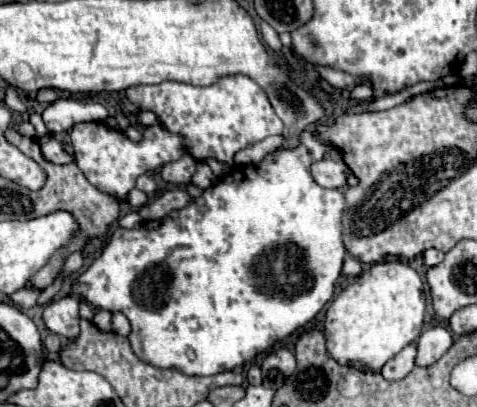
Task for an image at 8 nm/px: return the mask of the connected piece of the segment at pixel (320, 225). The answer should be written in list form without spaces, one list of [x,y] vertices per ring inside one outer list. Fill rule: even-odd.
[[[301,132],[297,148],[291,148],[291,150],[277,148],[269,152],[257,166],[233,166],[229,174],[225,174],[213,186],[203,190],[199,198],[191,198],[191,202],[185,208],[169,212],[163,220],[145,222],[137,230],[117,228],[111,236],[111,242],[105,246],[103,254],[89,266],[87,272],[81,274],[81,278],[75,280],[71,290],[79,294],[83,300],[89,300],[91,304],[95,304],[97,308],[103,308],[109,312],[123,312],[131,322],[131,332],[127,338],[131,342],[133,352],[139,356],[139,360],[155,368],[177,368],[183,374],[211,376],[211,374],[233,370],[245,362],[255,360],[255,356],[269,350],[275,342],[285,340],[297,328],[313,320],[315,314],[331,300],[335,284],[341,276],[343,258],[347,254],[343,246],[343,226],[341,226],[341,216],[345,210],[345,196],[341,190],[321,188],[311,176],[311,164],[323,160],[331,150],[333,146],[317,140],[317,134]]]

